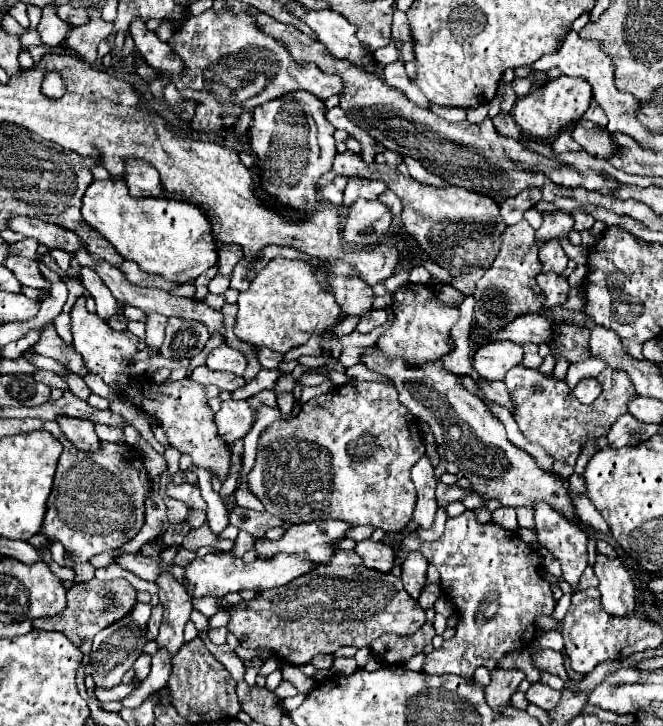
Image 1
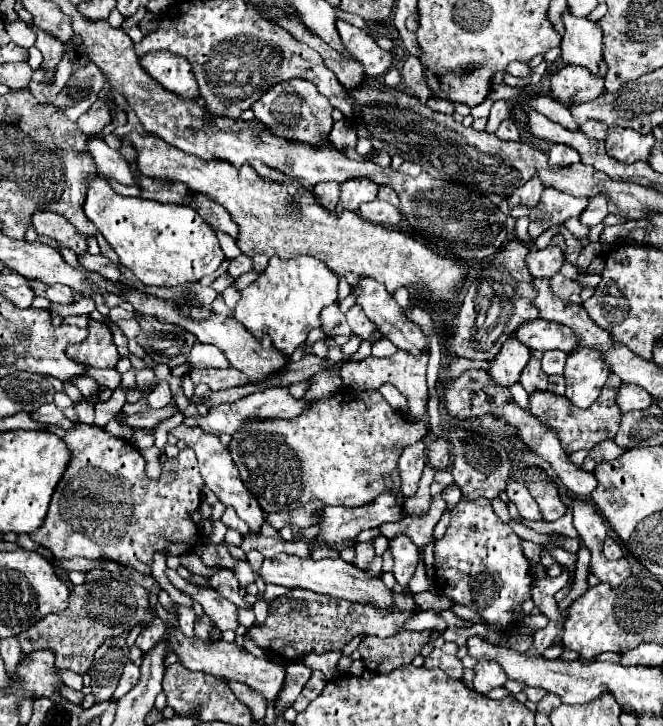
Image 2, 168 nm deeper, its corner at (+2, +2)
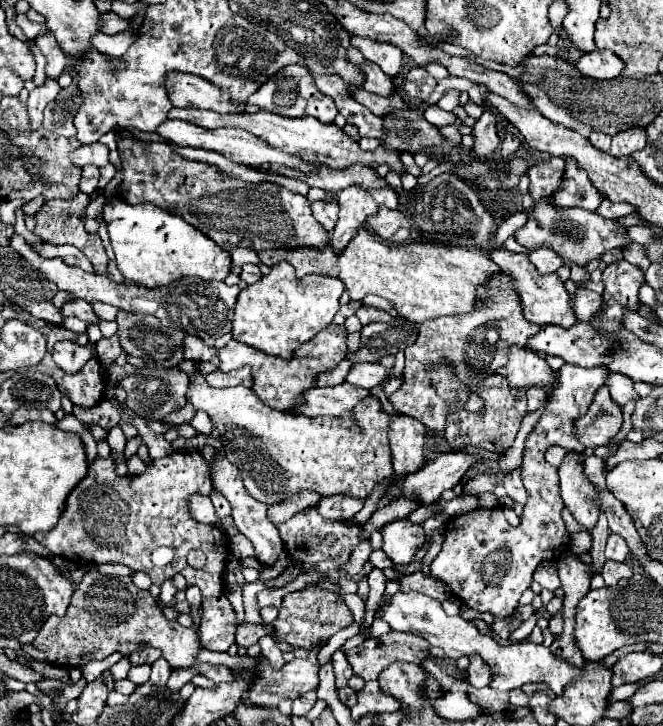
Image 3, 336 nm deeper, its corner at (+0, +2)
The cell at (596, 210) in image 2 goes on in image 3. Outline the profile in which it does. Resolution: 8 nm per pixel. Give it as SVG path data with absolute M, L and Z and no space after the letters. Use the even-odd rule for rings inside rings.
M607 198L603 200L603 206L597 210L603 218L607 220L615 220L615 218L621 218L621 216L627 216L635 210L635 206L629 206L629 204L621 204L621 202L609 202Z

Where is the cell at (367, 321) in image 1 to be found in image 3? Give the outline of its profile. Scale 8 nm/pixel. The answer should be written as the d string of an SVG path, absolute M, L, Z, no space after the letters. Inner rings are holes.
M361 306L355 316L361 320L361 324L371 324L371 322L389 322L391 316L385 310L377 310L377 308L369 308L369 306Z

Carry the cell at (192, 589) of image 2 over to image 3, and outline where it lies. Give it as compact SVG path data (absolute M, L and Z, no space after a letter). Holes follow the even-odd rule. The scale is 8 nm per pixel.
M239 624L237 626L237 646L243 646L243 648L249 648L253 644L259 642L261 636L267 634L267 628L265 626L255 626L255 624Z

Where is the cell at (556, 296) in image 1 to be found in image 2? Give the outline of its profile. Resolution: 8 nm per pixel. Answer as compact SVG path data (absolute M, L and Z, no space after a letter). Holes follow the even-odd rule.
M555 274L551 280L551 290L557 298L563 298L563 300L569 300L569 302L575 302L575 304L581 304L581 286L575 282L575 280L569 280L565 278L563 274Z

